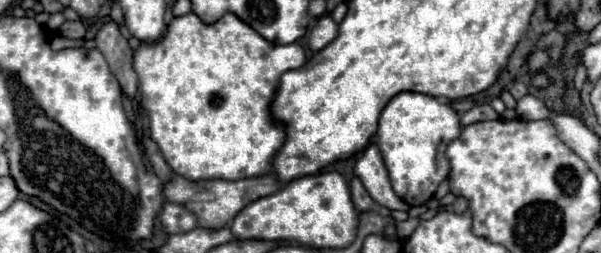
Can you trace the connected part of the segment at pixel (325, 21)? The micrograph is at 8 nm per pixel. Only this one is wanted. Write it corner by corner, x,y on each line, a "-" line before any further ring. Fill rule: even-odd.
320,16
312,28
312,32
308,35
308,47
312,52
318,52
322,48
326,48
338,34
338,26
330,16

